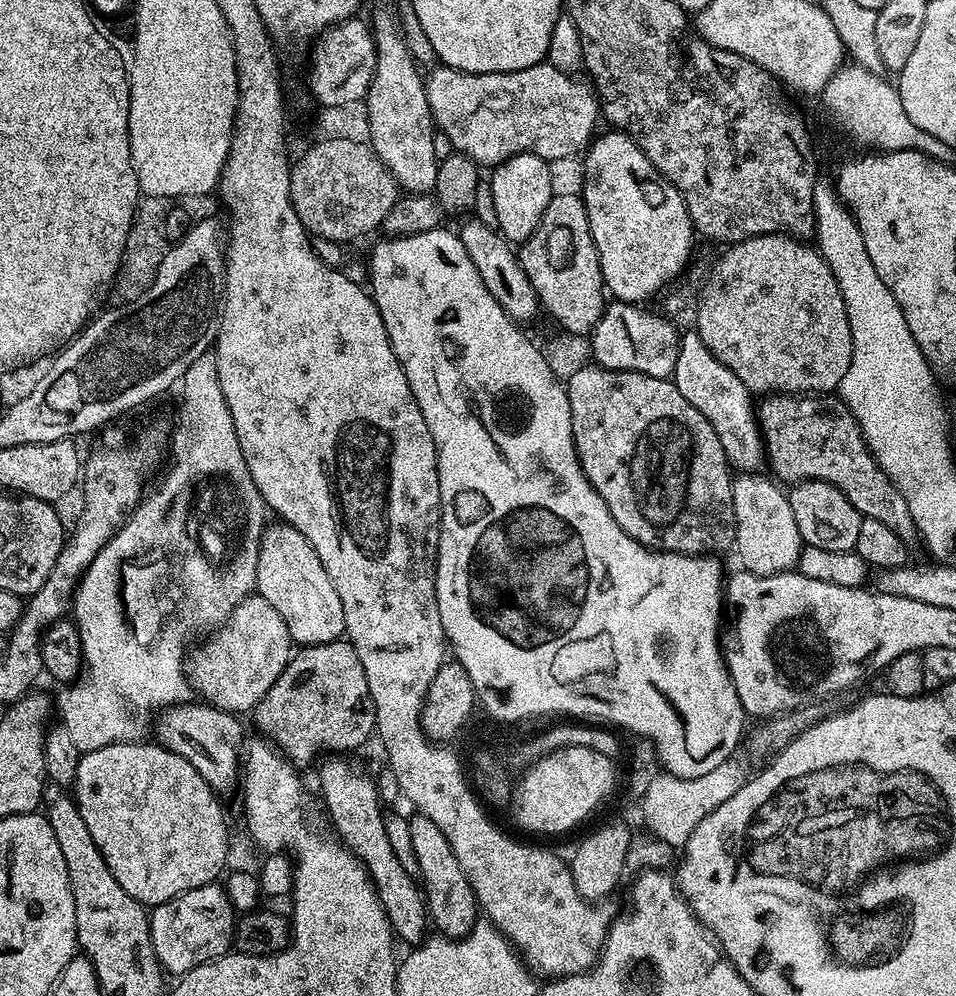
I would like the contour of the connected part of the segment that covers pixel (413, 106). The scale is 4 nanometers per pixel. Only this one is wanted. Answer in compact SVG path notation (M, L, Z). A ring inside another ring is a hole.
M388 8L374 9L372 20L370 19L370 27L372 29L372 41L376 43L376 72L372 76L366 97L371 148L405 193L431 193L436 186L436 165L438 163L436 140L438 141L438 136L432 123L430 102L426 98L424 76L406 46L404 33L400 30L400 17L393 9L392 12Z

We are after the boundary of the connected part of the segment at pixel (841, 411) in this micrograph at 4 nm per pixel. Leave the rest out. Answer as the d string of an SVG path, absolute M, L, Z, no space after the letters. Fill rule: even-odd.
M768 394L758 404L760 434L764 442L764 455L767 467L772 467L771 475L777 481L799 482L801 480L821 480L830 482L850 500L850 506L858 510L861 517L878 518L885 526L890 526L898 538L912 546L918 540L914 520L910 518L910 506L902 498L902 490L890 482L890 478L878 466L878 462L868 453L864 445L864 436L860 433L856 419L852 417L843 400L832 394Z

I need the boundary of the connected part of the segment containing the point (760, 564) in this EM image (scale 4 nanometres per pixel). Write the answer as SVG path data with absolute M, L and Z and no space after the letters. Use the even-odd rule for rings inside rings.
M740 474L732 481L732 509L736 523L734 553L740 559L739 567L743 571L759 576L795 569L800 562L802 547L798 522L794 522L794 510L790 510L787 491L765 476Z

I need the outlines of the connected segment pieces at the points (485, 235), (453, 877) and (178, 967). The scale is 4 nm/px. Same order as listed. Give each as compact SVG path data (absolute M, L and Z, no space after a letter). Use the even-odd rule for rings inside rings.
M468 220L461 228L458 235L462 246L466 246L466 254L470 254L470 262L478 266L478 274L482 274L482 282L486 282L486 290L498 298L502 310L511 320L525 322L532 320L536 315L541 315L542 305L536 296L534 286L530 286L530 278L526 278L526 270L522 270L517 249L500 235L491 223L484 220Z
M416 814L409 819L408 825L410 826L410 842L414 842L414 858L418 858L419 879L422 881L422 891L428 905L428 919L431 927L441 936L449 936L451 940L461 940L463 936L470 934L470 930L476 925L478 919L478 905L470 882L462 866L458 866L458 858L454 858L454 850L450 850L450 842L446 842L446 834L442 834L442 830L438 830L438 826L430 822L430 818Z
M216 882L186 890L155 905L148 917L148 925L154 954L160 961L161 969L168 974L173 972L173 977L179 978L194 970L194 966L202 966L219 956L229 955L237 919L228 893Z

